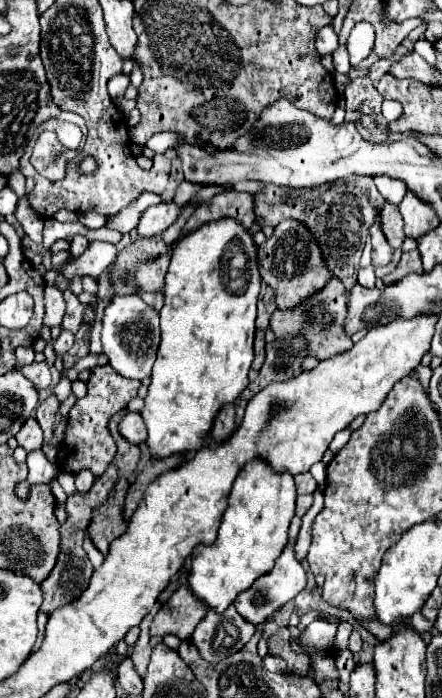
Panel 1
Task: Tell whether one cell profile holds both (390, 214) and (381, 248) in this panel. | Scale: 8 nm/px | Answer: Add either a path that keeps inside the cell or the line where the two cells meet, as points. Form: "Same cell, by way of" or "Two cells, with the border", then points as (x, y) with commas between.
Two cells, with the border (379, 215), (382, 224), (382, 233), (385, 233), (386, 241), (389, 242), (389, 244), (394, 248), (394, 251)

